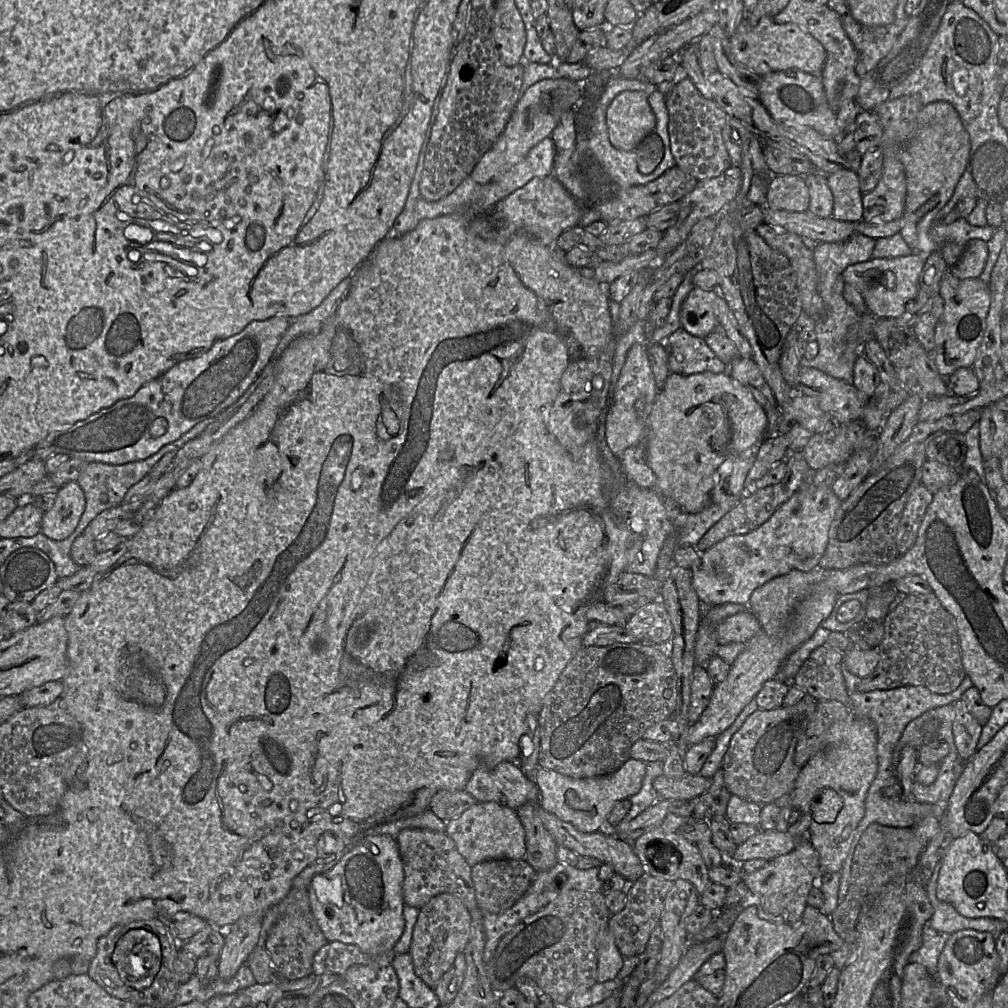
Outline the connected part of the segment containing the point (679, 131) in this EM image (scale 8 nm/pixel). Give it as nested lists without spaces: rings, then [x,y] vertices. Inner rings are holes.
[[[679,76],[665,91],[665,104],[669,114],[668,132],[675,166],[697,180],[715,178],[730,167],[721,130],[728,122],[728,114],[714,101],[706,99],[687,76]]]

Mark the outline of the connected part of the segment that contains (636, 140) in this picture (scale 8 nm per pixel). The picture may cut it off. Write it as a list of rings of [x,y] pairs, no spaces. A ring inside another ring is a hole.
[[[625,90],[618,94],[606,112],[609,141],[619,150],[634,150],[652,133],[656,117],[642,91]]]

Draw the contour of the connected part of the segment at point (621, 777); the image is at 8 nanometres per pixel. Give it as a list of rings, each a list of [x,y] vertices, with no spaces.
[[[629,758],[615,772],[592,778],[572,778],[540,767],[533,780],[540,791],[539,804],[544,810],[572,824],[581,832],[593,833],[599,831],[616,802],[628,799],[640,791],[646,767],[646,762]]]

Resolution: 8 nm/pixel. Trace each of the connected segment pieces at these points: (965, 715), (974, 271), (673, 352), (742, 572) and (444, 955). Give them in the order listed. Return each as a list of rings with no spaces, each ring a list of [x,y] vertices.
[[[962,700],[954,703],[954,710],[955,718],[952,725],[954,743],[959,756],[969,759],[977,751],[977,743],[983,726],[968,711]]]
[[[972,239],[965,245],[965,250],[959,261],[950,267],[952,274],[959,279],[978,278],[984,270],[987,258],[987,242]]]
[[[682,327],[660,341],[668,353],[670,373],[683,375],[702,372],[722,373],[725,364],[715,355],[705,340]]]
[[[810,469],[809,476],[807,477],[803,485],[793,494],[793,496],[787,502],[782,504],[775,511],[775,513],[766,522],[760,525],[757,529],[747,534],[733,535],[733,536],[726,537],[725,539],[718,542],[708,550],[701,552],[700,563],[691,568],[692,586],[695,589],[698,595],[698,598],[701,602],[701,617],[702,617],[702,606],[712,607],[712,606],[719,606],[727,603],[748,605],[750,601],[750,597],[754,592],[754,590],[756,590],[758,587],[762,586],[766,582],[770,581],[771,579],[787,574],[793,570],[809,572],[814,570],[815,568],[818,568],[818,563],[827,547],[829,527],[832,521],[834,520],[836,512],[840,508],[843,501],[841,501],[833,492],[832,486],[814,484],[814,482],[812,481],[812,476],[816,473],[816,471],[817,470]]]
[[[451,893],[432,897],[421,909],[413,928],[410,954],[414,971],[428,986],[435,989],[457,954],[464,952],[471,933],[470,912],[462,900]]]

